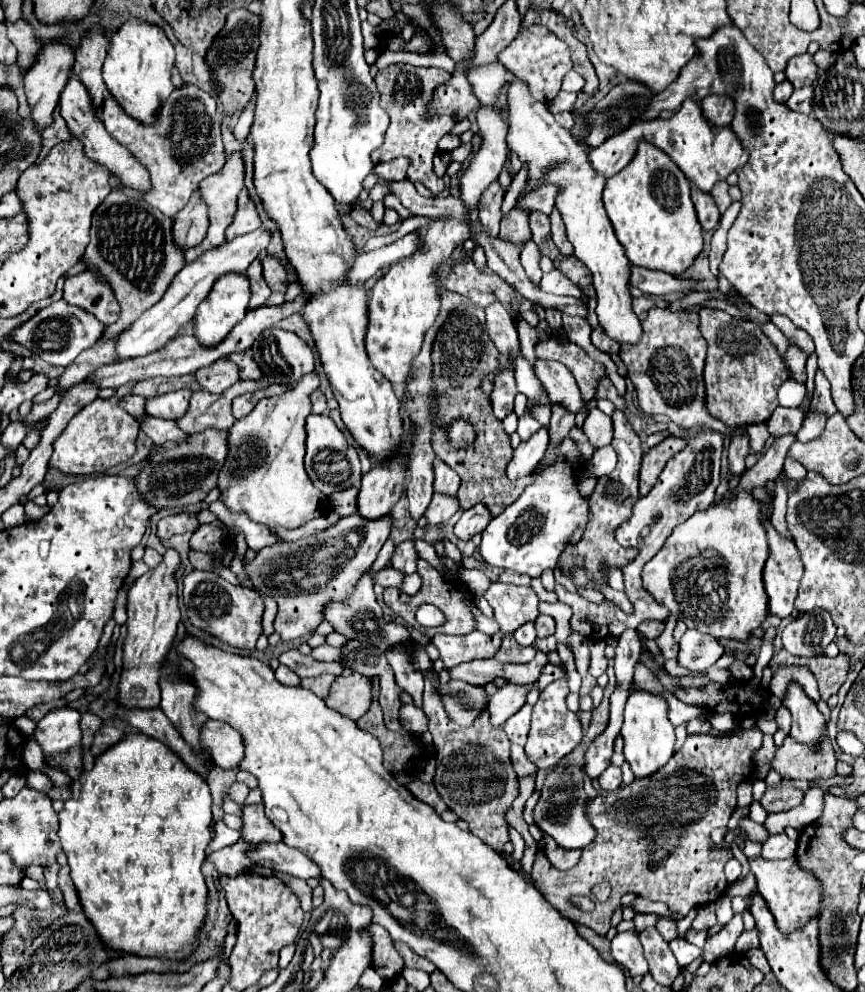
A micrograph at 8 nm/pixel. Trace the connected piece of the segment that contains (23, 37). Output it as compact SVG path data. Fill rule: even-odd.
M18 19L14 25L8 25L8 37L18 49L18 63L20 69L28 69L40 51L40 41L34 37L34 29L28 21Z

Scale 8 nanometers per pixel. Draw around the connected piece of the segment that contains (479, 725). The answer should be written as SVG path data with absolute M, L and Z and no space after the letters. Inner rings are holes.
M428 671L424 681L426 687L422 697L422 711L430 719L430 733L438 749L434 785L450 811L464 819L476 837L480 837L492 849L502 851L504 843L508 841L506 811L518 797L518 779L510 763L510 741L506 739L502 727L490 727L486 711L480 713L468 727L454 723L444 711L442 695L436 689L436 673Z

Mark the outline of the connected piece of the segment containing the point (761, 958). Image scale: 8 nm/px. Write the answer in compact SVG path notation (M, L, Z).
M751 948L747 951L746 957L750 959L752 966L762 971L762 973L767 974L771 972L769 963L761 949Z

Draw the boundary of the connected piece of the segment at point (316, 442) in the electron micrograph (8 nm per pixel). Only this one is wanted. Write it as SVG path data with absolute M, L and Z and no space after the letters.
M308 415L306 417L306 471L310 475L310 479L316 483L316 487L320 487L320 473L328 473L328 471L320 471L320 463L322 459L316 459L320 451L324 449L332 449L338 453L344 453L348 449L348 441L344 437L344 433L336 427L336 423L328 417L328 415Z

